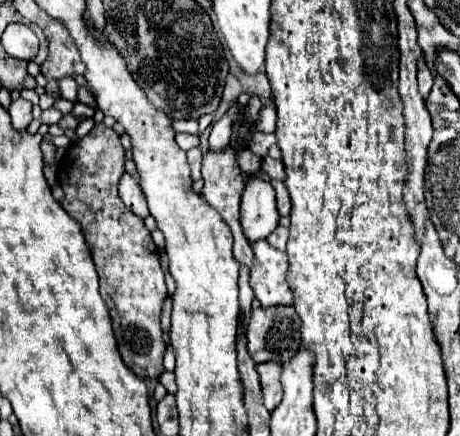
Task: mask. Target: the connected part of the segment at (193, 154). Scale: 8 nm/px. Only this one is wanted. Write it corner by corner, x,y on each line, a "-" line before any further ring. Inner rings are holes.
198,148
188,150
188,162
192,168
192,180
200,180
200,164
202,164
202,152

